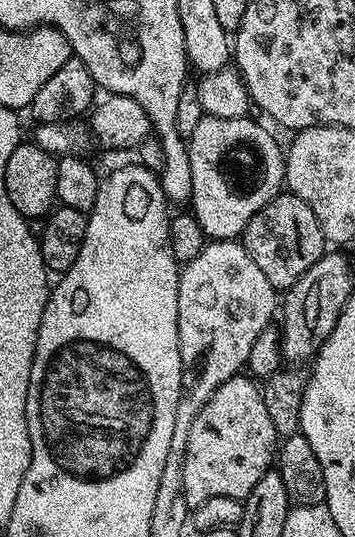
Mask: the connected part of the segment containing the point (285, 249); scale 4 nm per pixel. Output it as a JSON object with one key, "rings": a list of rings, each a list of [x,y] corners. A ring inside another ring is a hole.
{"rings":[[[288,192],[276,194],[268,204],[259,208],[259,212],[251,216],[239,241],[247,256],[259,264],[263,276],[267,276],[267,280],[281,292],[293,286],[295,280],[299,280],[299,276],[303,276],[303,272],[307,272],[307,268],[311,268],[311,264],[315,264],[327,250],[325,233],[319,228],[319,220],[315,220],[315,212],[311,212],[299,196]]]}

